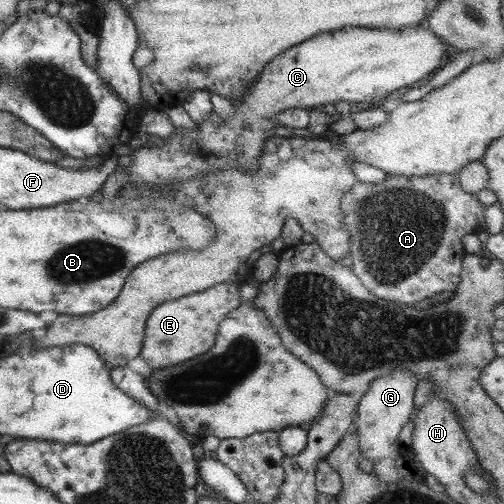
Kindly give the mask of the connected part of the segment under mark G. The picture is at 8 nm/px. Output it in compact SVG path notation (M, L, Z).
M395 370L373 380L367 392L358 398L353 432L358 436L362 458L373 461L373 474L384 483L394 483L401 478L397 473L402 463L398 452L401 444L396 438L403 426L409 423L409 416L414 411L413 393L418 383L415 381L415 376L409 374L409 370Z

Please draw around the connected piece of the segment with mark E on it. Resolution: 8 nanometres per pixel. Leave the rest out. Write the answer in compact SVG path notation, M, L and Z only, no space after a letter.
M217 283L198 293L191 293L158 304L149 314L144 324L141 357L149 369L163 370L177 366L195 355L207 352L214 345L216 328L227 313L240 305L239 285Z

